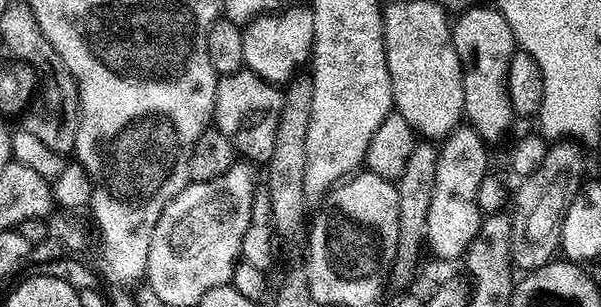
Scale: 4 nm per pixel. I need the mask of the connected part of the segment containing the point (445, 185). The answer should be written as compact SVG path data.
M460 126L438 145L437 182L433 182L433 202L429 206L427 239L443 260L455 260L464 255L468 246L477 238L481 213L477 206L477 189L489 174L487 168L488 145L472 126Z

